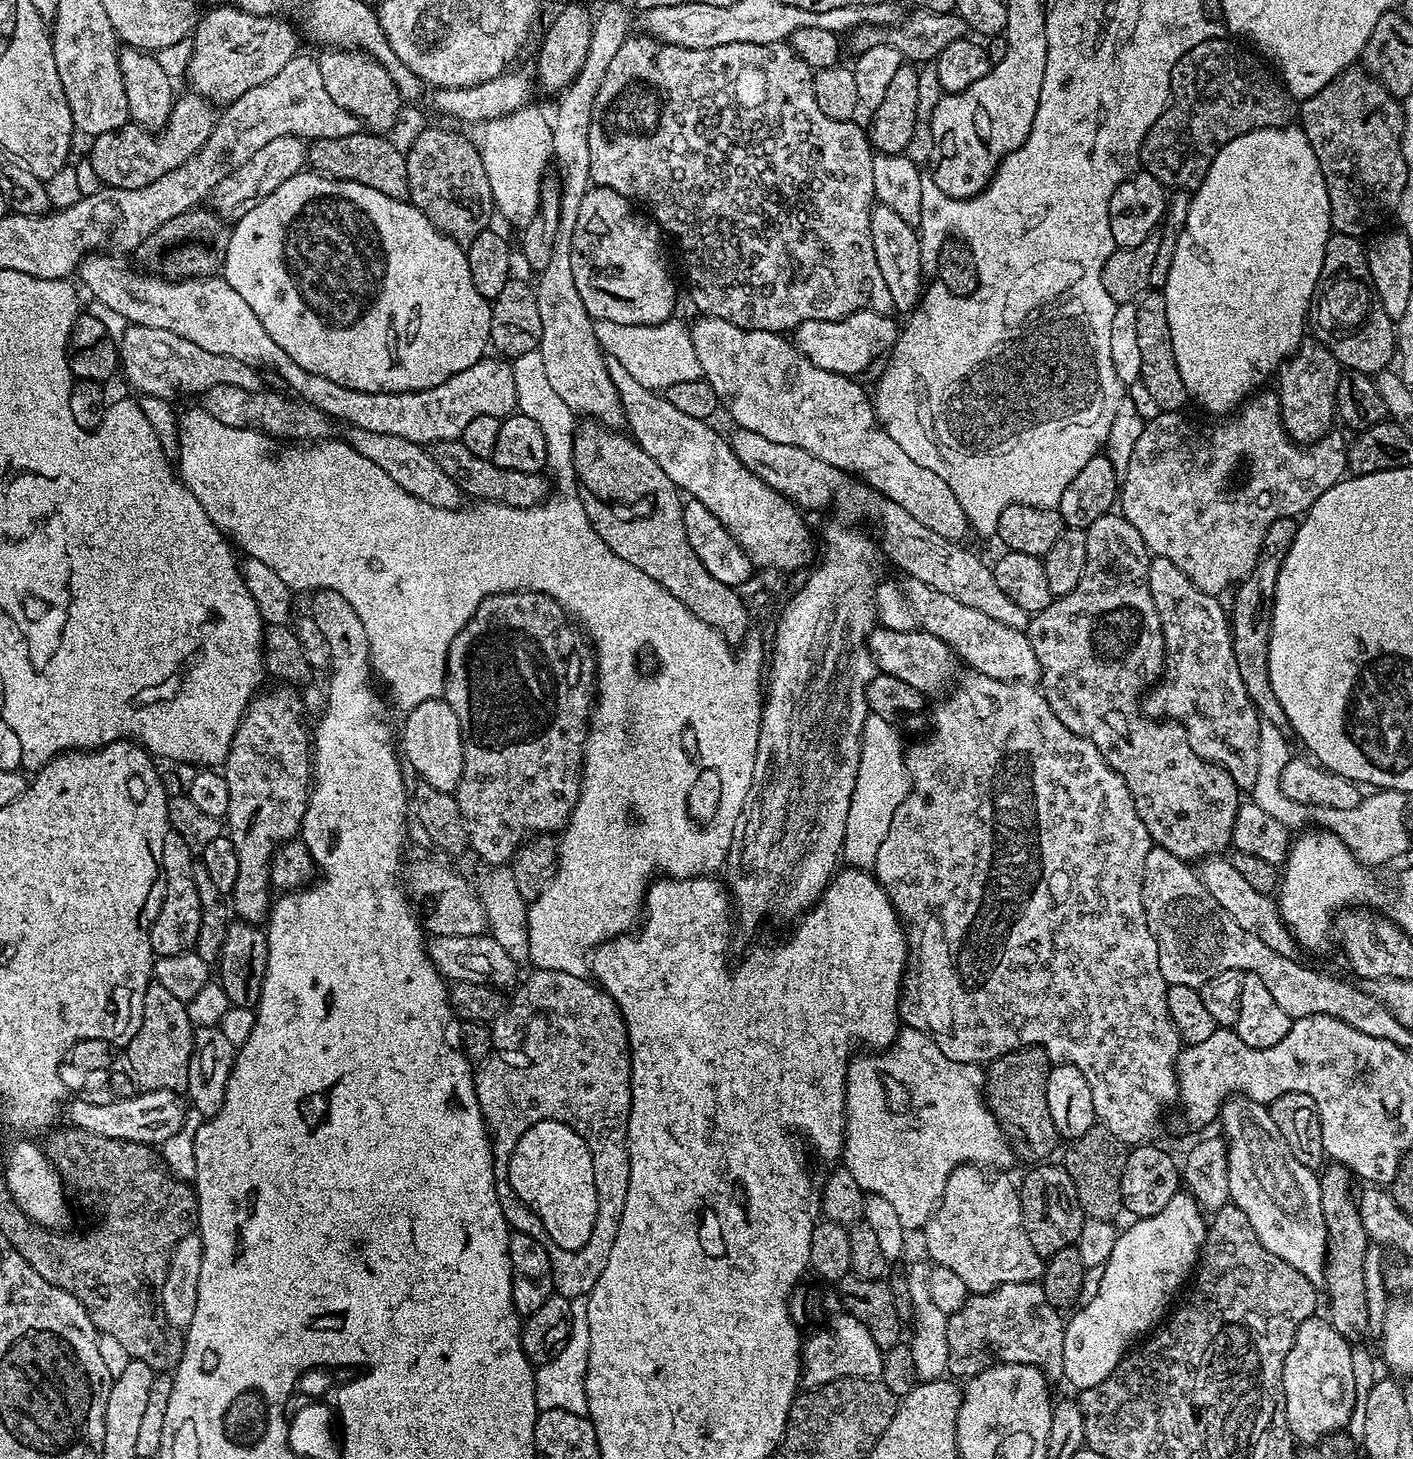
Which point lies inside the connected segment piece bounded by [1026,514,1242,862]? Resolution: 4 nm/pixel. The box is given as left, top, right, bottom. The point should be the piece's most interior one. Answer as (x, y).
(1098, 647)

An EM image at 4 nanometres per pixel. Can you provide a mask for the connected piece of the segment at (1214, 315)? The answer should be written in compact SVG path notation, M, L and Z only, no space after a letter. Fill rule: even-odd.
M1299 126L1259 128L1226 142L1226 146L1218 150L1214 162L1210 162L1210 170L1206 170L1206 178L1191 193L1185 229L1178 238L1177 250L1174 251L1170 272L1162 289L1166 298L1166 319L1170 321L1170 342L1174 342L1174 360L1178 362L1178 374L1182 374L1182 382L1189 397L1193 401L1197 400L1206 411L1228 414L1239 408L1263 385L1260 383L1272 371L1273 375L1295 352L1301 340L1305 339L1304 319L1307 316L1309 319L1310 309L1314 304L1316 283L1322 270L1322 258L1326 254L1326 242L1332 231L1330 198L1326 194L1326 182L1322 178L1318 158L1303 128Z

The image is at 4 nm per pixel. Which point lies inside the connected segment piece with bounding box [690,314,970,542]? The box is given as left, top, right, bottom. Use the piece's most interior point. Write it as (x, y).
(769, 387)

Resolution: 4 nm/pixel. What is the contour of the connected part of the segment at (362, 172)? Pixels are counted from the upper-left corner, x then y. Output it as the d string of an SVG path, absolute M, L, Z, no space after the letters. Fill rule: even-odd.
M361 130L346 138L313 140L307 145L306 160L311 171L329 176L331 180L358 182L370 186L370 190L378 190L378 194L386 194L386 198L408 200L406 158L388 139L387 135Z

